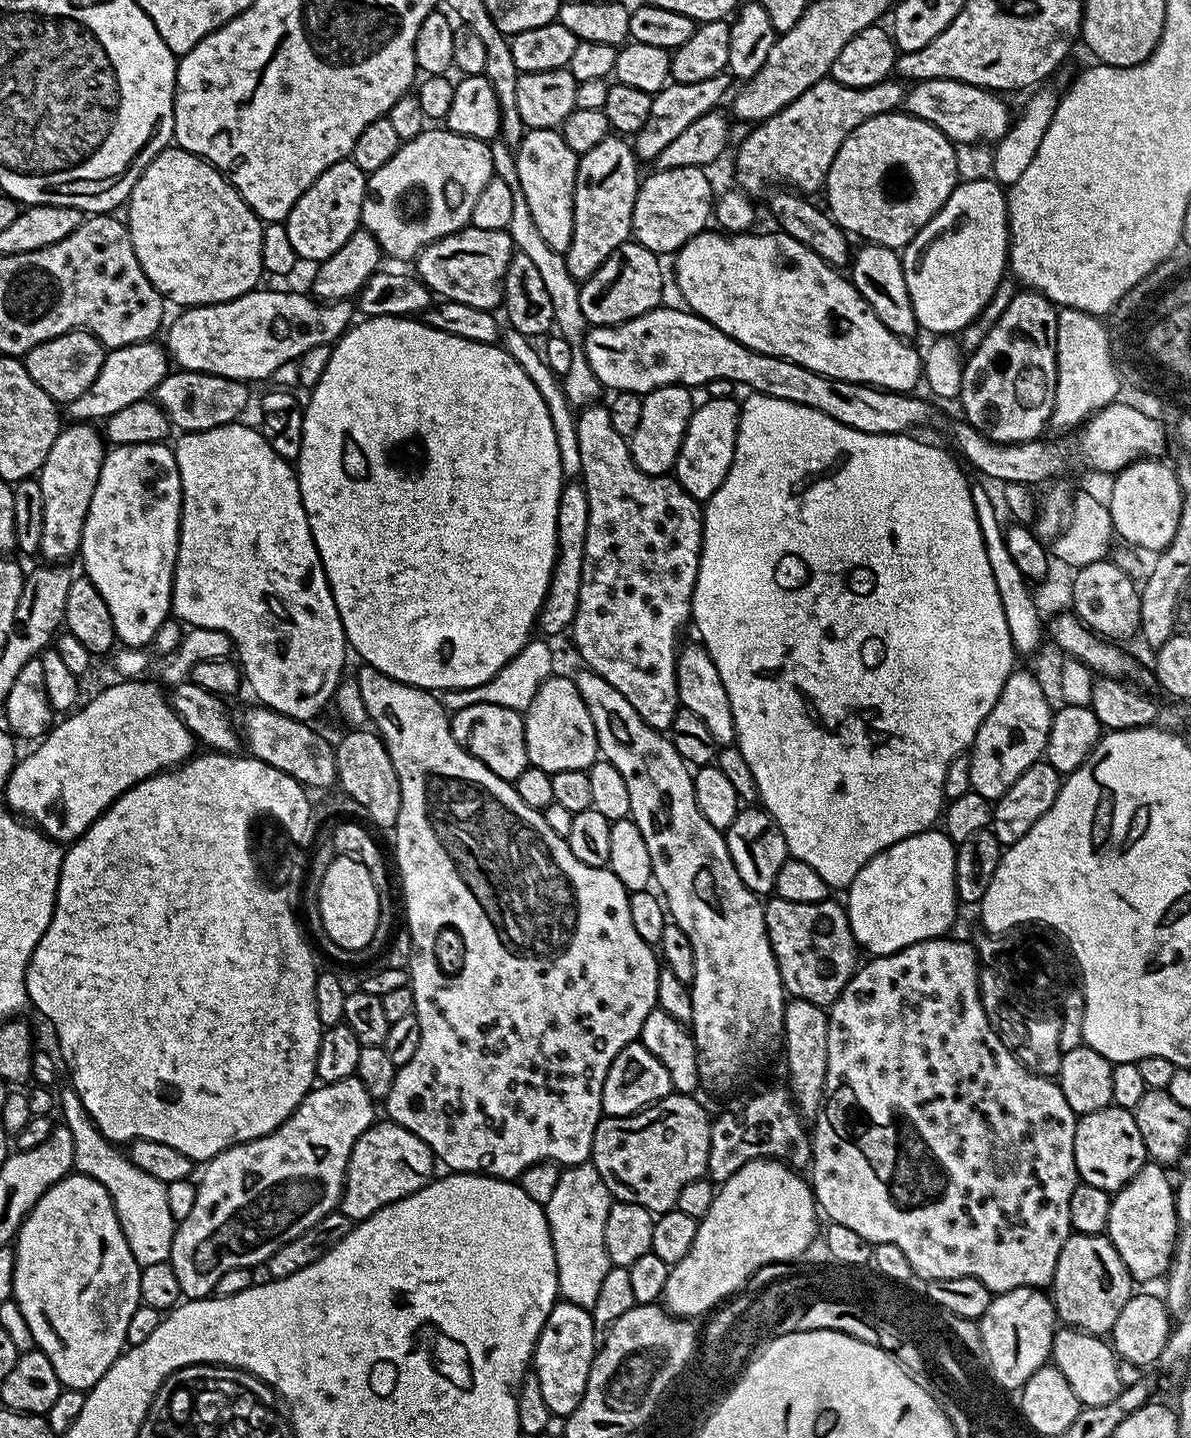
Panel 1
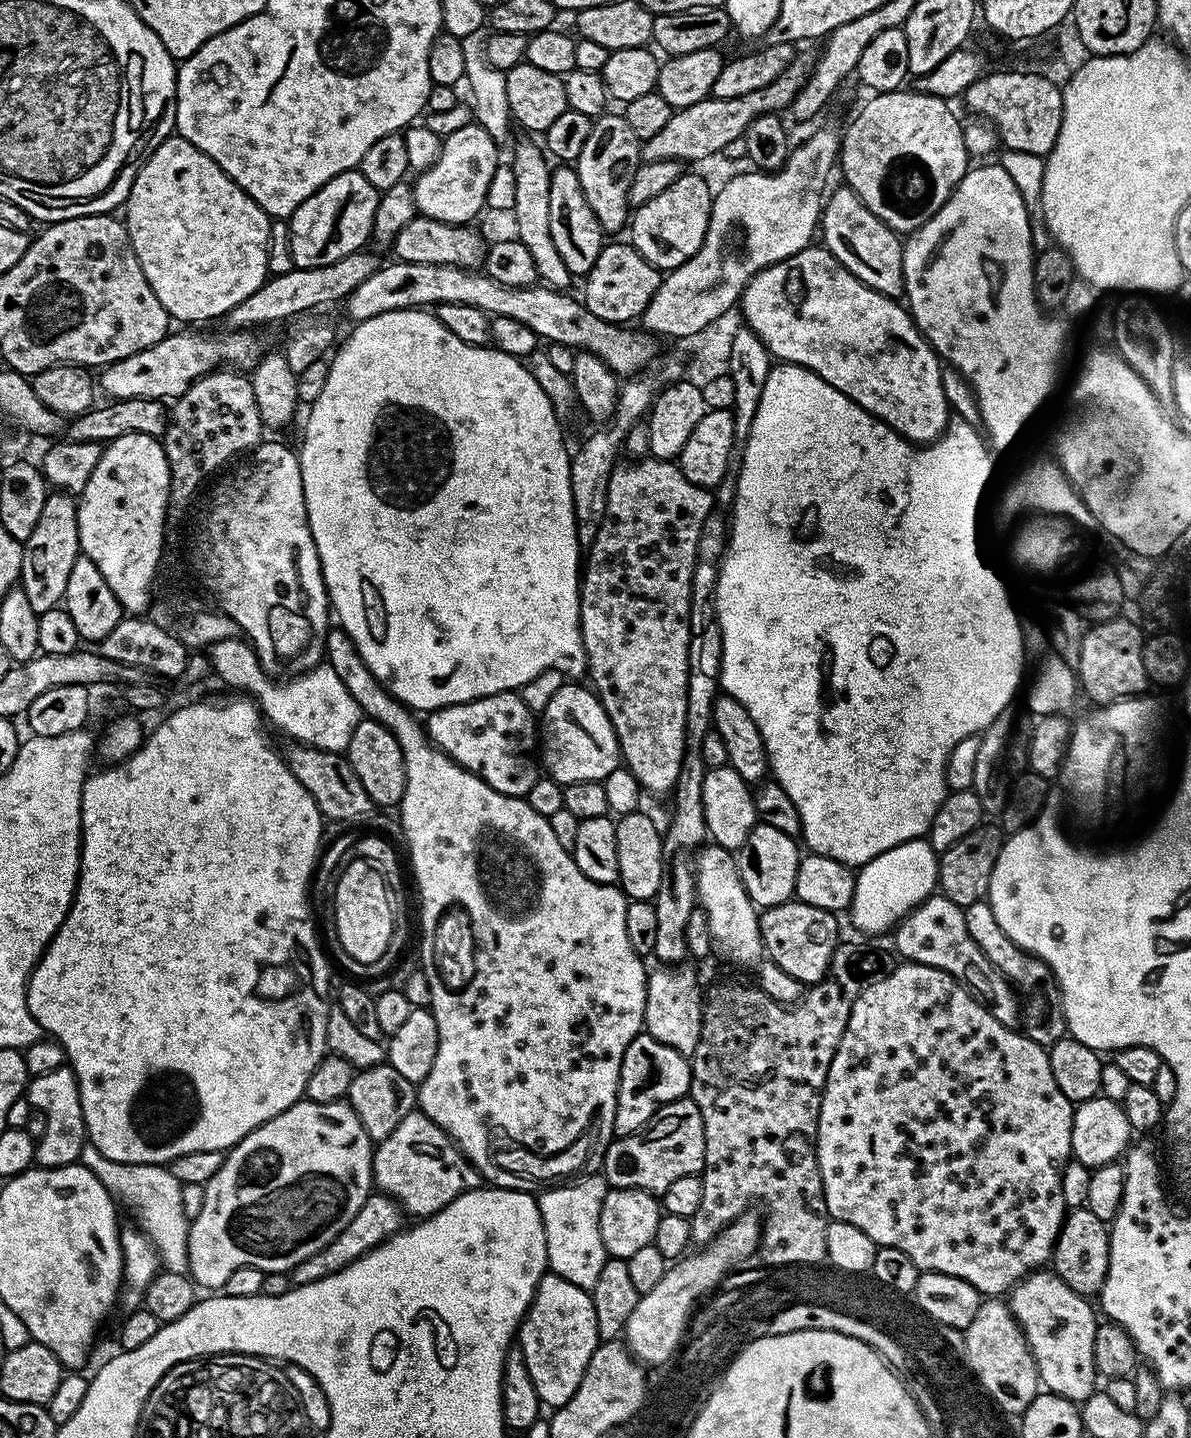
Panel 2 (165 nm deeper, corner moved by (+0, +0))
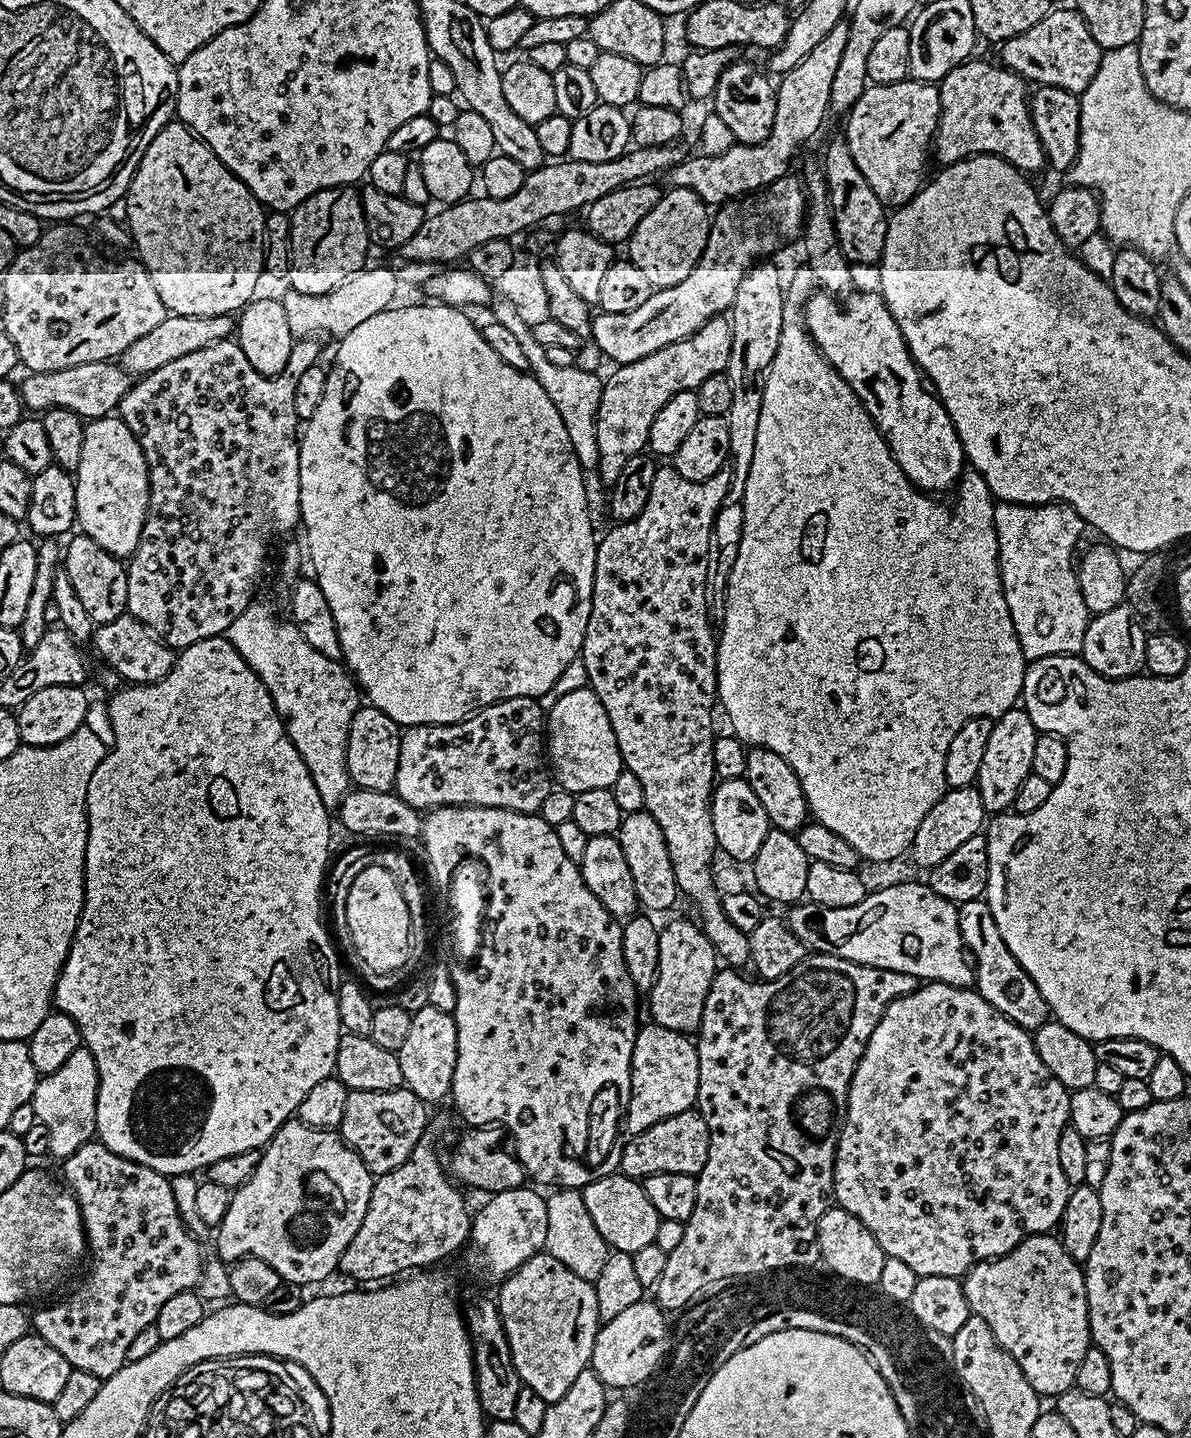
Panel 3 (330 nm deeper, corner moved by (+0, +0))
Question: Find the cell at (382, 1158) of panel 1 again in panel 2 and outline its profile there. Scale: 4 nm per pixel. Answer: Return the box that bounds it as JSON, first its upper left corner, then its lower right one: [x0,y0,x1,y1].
[372,1110,482,1218]

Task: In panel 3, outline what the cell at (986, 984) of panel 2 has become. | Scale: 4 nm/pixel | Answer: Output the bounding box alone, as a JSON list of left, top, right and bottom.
[786,883,974,988]

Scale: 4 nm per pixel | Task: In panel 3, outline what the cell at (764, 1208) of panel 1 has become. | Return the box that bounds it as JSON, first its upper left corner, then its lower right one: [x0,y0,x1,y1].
[590,1298,670,1389]

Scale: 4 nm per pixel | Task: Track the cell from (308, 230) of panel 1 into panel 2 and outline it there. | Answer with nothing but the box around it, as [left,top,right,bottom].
[290,170,381,268]

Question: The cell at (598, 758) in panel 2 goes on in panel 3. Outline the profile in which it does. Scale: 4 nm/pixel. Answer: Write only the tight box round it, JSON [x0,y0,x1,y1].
[546,687,624,794]

